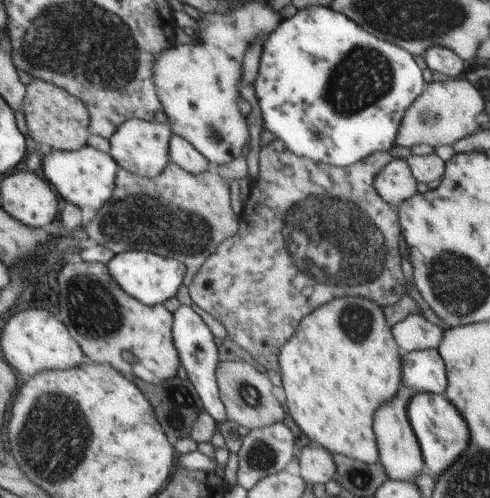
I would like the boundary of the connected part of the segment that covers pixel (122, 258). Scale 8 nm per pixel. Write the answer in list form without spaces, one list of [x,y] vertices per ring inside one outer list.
[[[146,251],[118,253],[106,265],[116,284],[125,293],[148,306],[163,304],[175,297],[187,271],[187,266],[181,260]]]

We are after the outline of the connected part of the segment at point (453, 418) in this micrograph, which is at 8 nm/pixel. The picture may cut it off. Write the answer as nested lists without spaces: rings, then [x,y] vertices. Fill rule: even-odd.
[[[416,393],[407,406],[407,415],[420,445],[423,454],[425,472],[430,474],[434,481],[438,480],[452,462],[468,448],[468,426],[460,416],[458,409],[445,397],[434,393]]]

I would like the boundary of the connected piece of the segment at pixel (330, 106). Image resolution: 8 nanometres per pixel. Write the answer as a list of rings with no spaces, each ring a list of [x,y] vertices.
[[[306,7],[300,9],[293,18],[282,19],[282,22],[276,27],[276,32],[273,32],[263,44],[260,72],[258,72],[258,80],[256,80],[256,96],[258,96],[258,104],[261,108],[265,128],[276,134],[286,149],[297,154],[298,157],[304,157],[310,161],[343,167],[351,165],[353,162],[362,161],[372,152],[378,152],[378,150],[388,152],[395,146],[405,110],[408,110],[408,107],[423,93],[426,87],[422,78],[422,71],[407,50],[392,44],[390,41],[376,38],[376,35],[364,30],[345,14],[333,11],[330,7]]]

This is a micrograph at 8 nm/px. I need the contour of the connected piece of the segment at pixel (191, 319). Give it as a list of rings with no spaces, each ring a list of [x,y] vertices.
[[[180,304],[173,312],[172,336],[180,364],[186,370],[187,379],[194,385],[198,396],[201,398],[201,406],[206,409],[216,421],[227,420],[227,413],[219,397],[219,388],[215,375],[219,363],[219,350],[214,342],[214,335],[202,317],[191,306]]]

